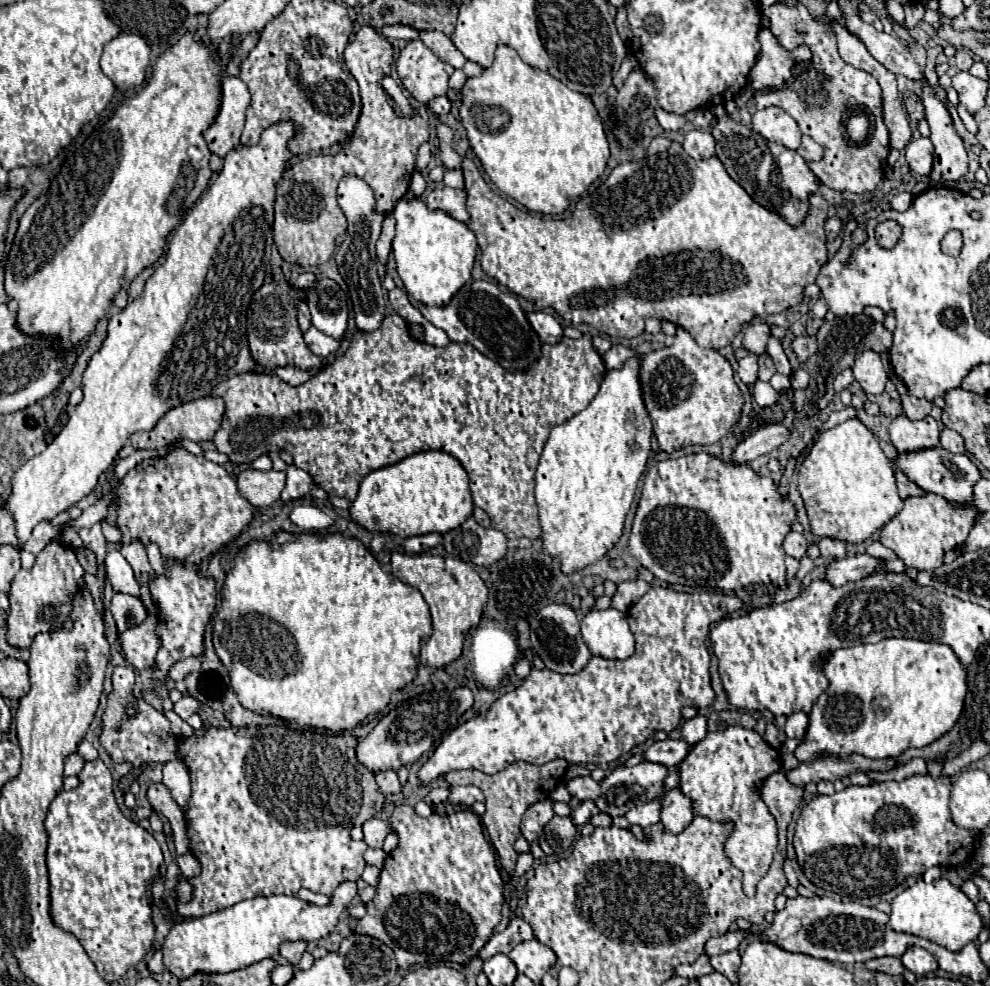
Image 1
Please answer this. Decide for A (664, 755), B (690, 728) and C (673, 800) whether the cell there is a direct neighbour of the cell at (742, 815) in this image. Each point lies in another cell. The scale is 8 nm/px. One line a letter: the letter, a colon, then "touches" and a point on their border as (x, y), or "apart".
A: touches (683, 758)
B: touches (700, 741)
C: touches (689, 799)

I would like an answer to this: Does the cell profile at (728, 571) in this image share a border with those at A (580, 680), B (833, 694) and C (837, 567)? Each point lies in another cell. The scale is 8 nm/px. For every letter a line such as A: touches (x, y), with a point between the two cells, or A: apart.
A: touches (715, 589)
B: apart
C: apart

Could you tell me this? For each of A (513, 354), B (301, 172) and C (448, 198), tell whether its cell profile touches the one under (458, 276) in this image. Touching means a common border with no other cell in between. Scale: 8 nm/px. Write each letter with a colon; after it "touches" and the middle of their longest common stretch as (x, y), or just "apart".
A: touches (448, 301)
B: touches (396, 203)
C: touches (445, 213)

